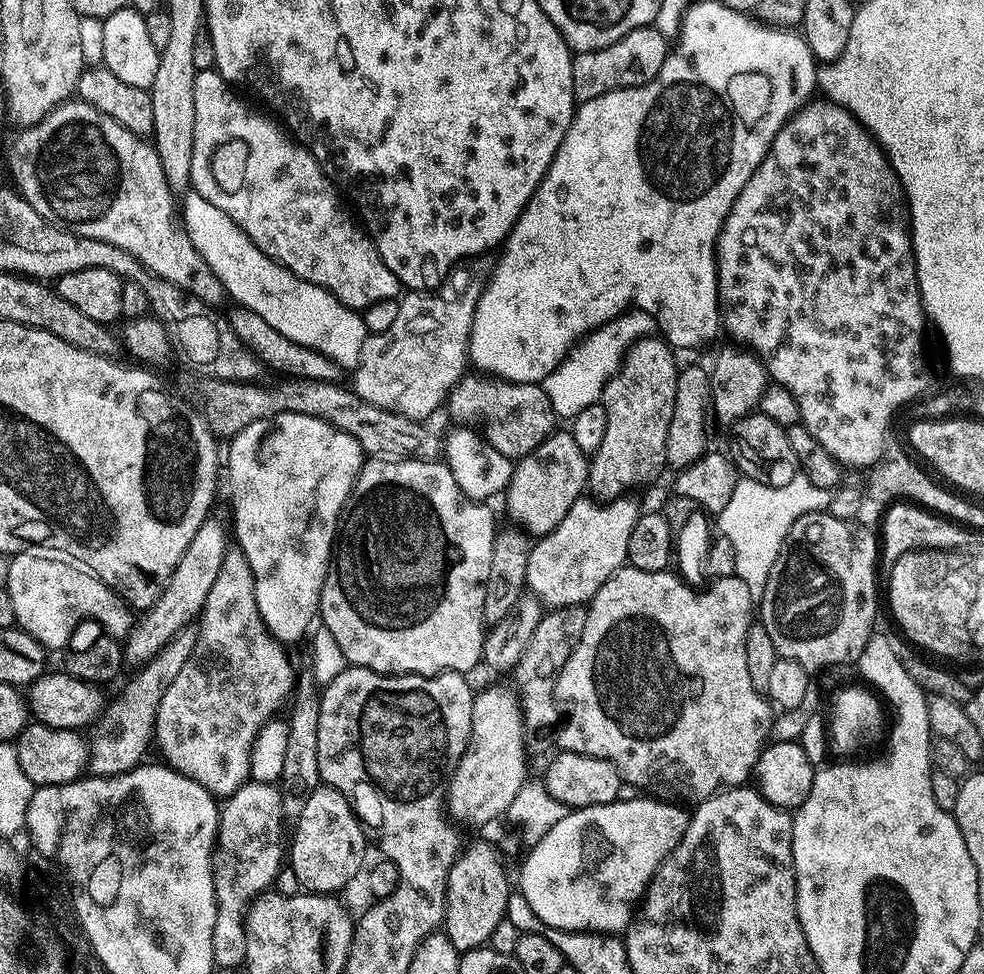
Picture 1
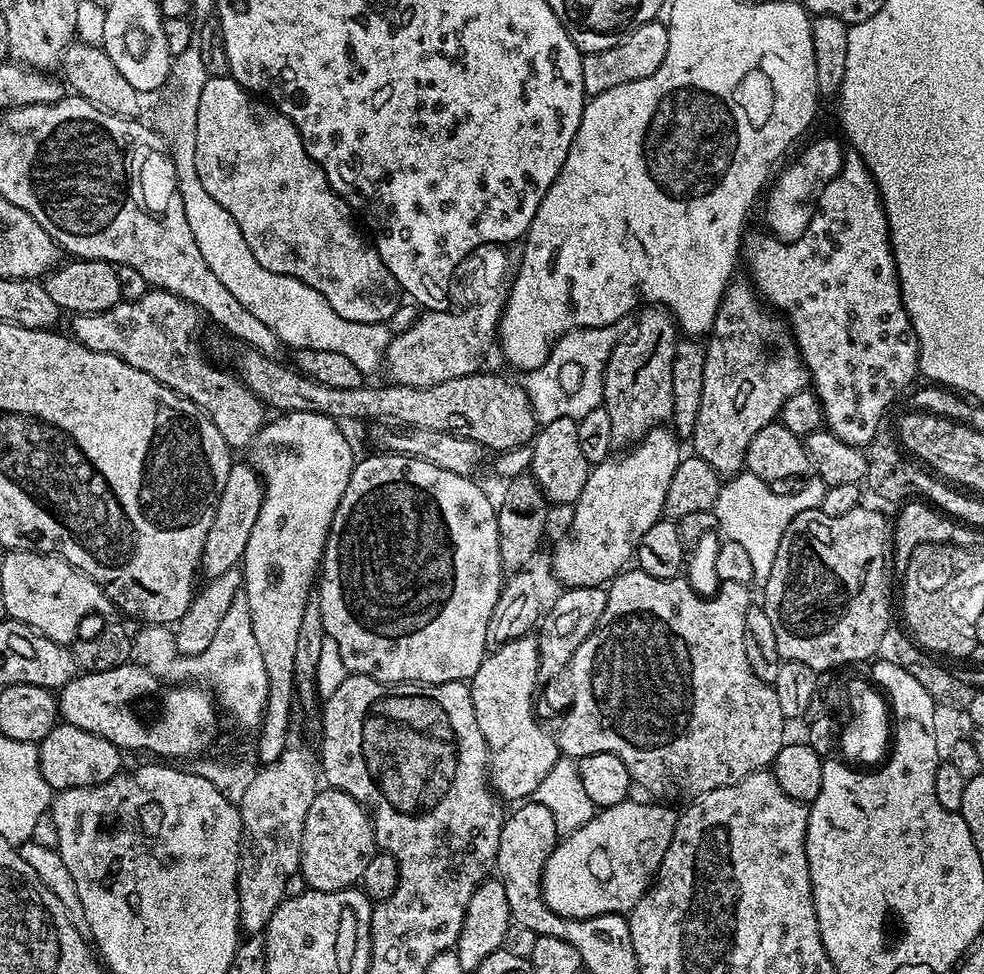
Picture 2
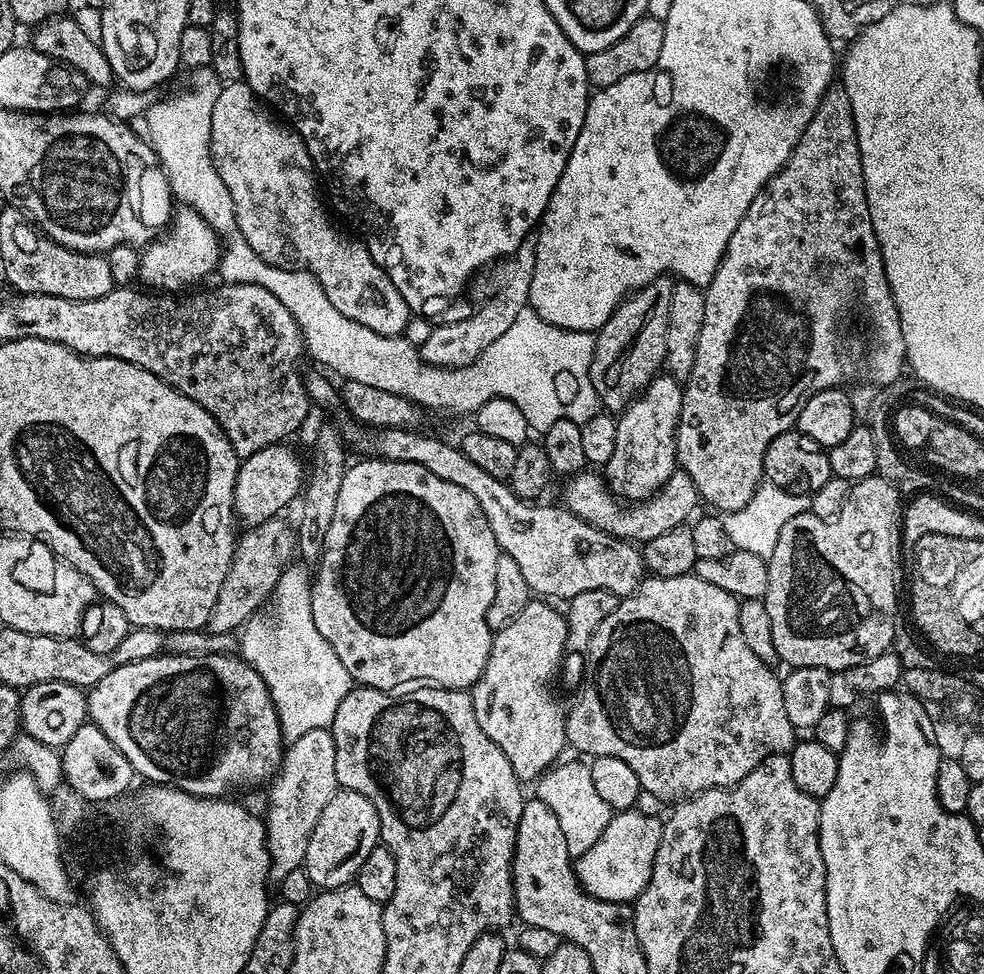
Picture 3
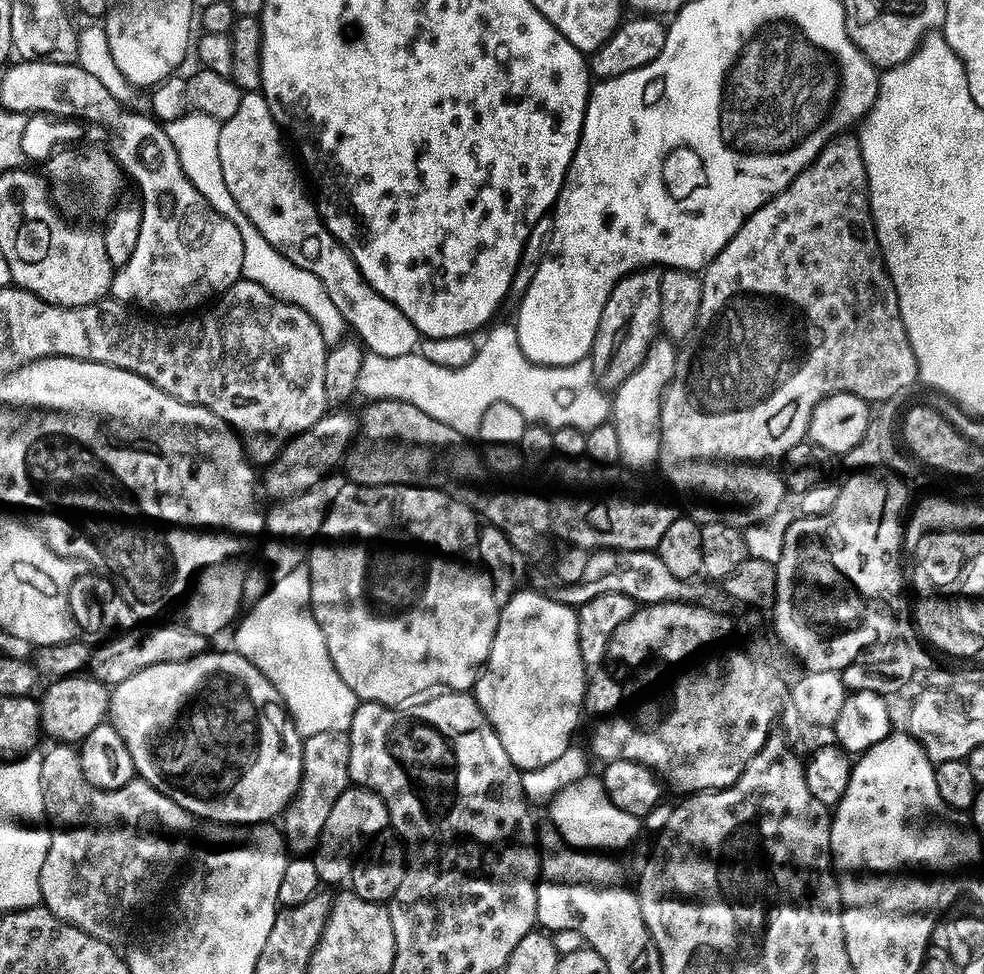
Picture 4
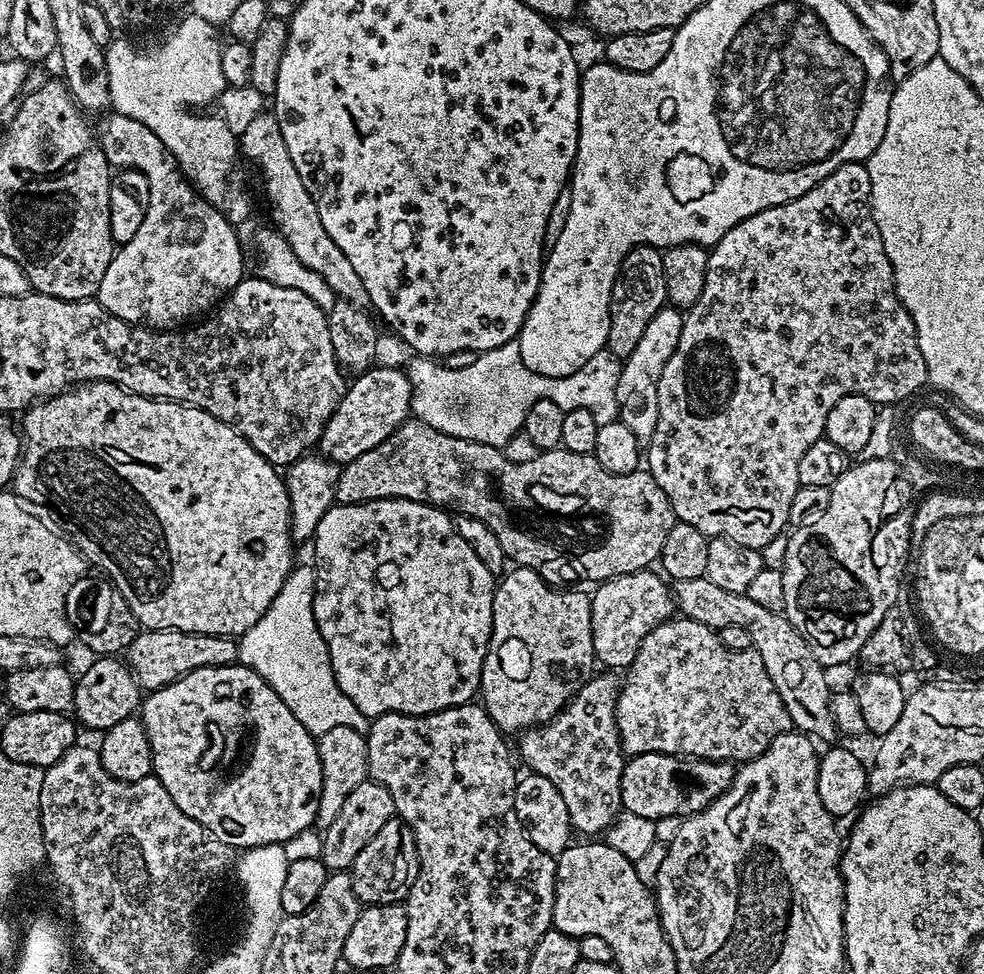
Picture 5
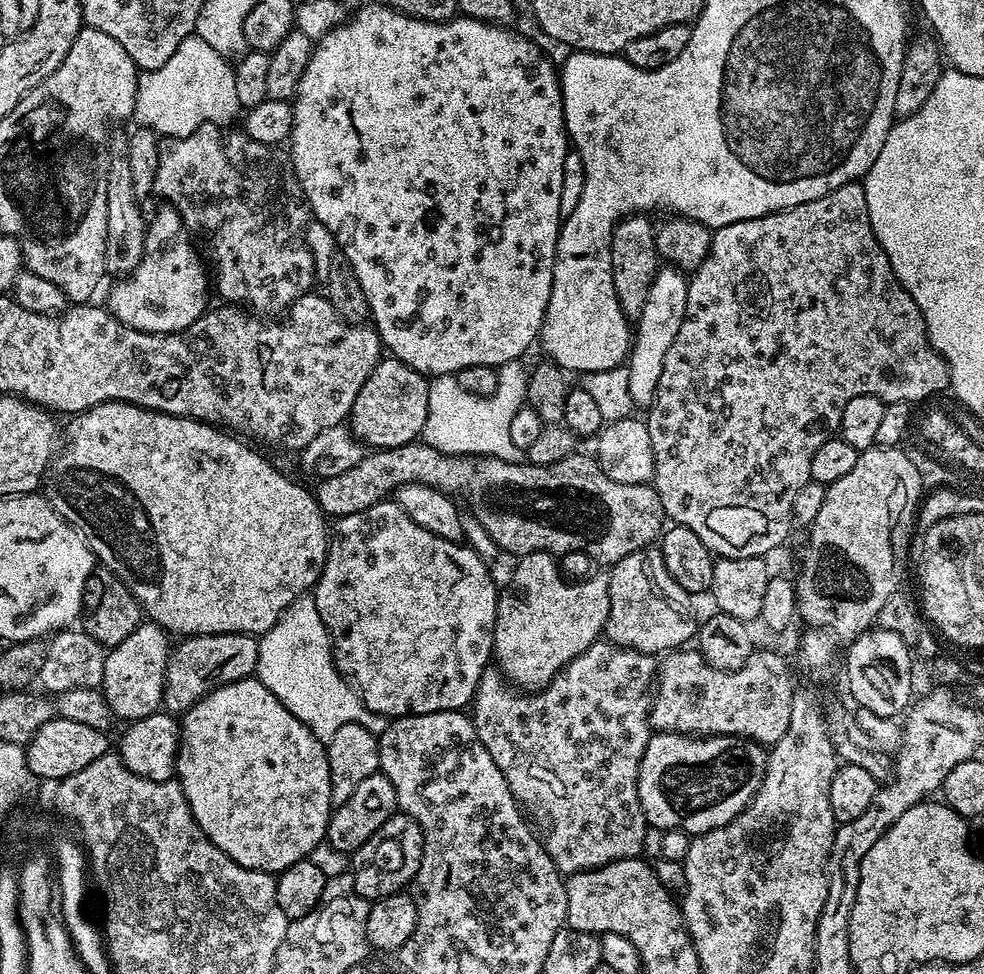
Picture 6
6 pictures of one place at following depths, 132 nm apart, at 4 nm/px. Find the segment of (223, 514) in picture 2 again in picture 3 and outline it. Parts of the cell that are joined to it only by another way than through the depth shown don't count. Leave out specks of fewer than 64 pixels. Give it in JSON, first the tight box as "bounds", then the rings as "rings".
{"bounds":[234,442,306,526],"rings":[[[284,442],[271,444],[241,459],[234,488],[234,515],[241,525],[251,526],[275,520],[292,499],[296,500],[301,495],[306,481],[306,464],[288,446]]]}

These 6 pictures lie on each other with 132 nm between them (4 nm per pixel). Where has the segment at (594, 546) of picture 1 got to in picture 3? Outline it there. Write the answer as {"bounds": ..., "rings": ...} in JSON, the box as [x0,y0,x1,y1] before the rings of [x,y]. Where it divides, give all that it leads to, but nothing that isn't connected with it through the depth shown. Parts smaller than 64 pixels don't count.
{"bounds":[602,374,683,501],"rings":[[[661,374],[619,413],[616,421],[618,442],[614,446],[614,455],[608,464],[603,465],[602,472],[610,481],[612,491],[625,501],[649,500],[678,471],[676,427],[683,397],[681,381],[671,374]]]}

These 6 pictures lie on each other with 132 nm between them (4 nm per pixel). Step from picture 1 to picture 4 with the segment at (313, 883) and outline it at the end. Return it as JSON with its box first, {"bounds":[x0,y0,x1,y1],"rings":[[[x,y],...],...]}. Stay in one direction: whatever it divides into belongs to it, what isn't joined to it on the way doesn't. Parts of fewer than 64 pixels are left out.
{"bounds":[314,786,388,886],"rings":[[[349,786],[330,809],[326,826],[322,826],[320,840],[314,849],[321,885],[332,886],[328,884],[340,884],[343,880],[345,883],[352,875],[352,867],[367,849],[370,841],[388,827],[388,811],[382,798],[378,798],[378,794],[368,788]]]}

